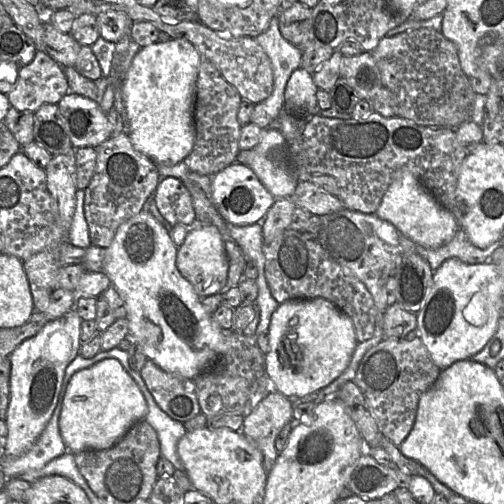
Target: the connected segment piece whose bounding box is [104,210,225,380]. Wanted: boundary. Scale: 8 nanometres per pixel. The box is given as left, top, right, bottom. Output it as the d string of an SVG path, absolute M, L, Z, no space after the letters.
M146 210L124 222L117 230L112 243L106 248L104 258L104 273L110 279L111 285L117 290L126 304L129 337L140 346L147 359L152 360L162 370L187 379L195 379L202 372L208 370L225 350L223 329L215 322L212 315L201 303L200 297L196 294L193 286L180 274L176 266L178 247L173 243L169 232L160 224L155 217Z

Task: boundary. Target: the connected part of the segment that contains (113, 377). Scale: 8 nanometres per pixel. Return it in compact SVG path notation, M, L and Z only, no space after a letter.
M106 358L72 375L63 399L59 430L67 452L106 450L117 444L135 423L143 420L147 412L147 402L134 379L117 359Z

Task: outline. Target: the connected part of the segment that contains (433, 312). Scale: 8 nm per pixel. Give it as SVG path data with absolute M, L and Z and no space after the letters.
M458 258L444 261L433 273L432 285L417 314L418 337L421 338L434 363L444 370L458 360L479 352L495 334L501 316L502 277L494 264L468 264Z

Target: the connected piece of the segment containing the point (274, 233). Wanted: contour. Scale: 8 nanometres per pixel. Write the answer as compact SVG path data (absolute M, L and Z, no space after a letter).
M291 198L275 199L263 221L257 222L262 226L264 244L271 243L284 230L289 228L291 217L296 207Z

